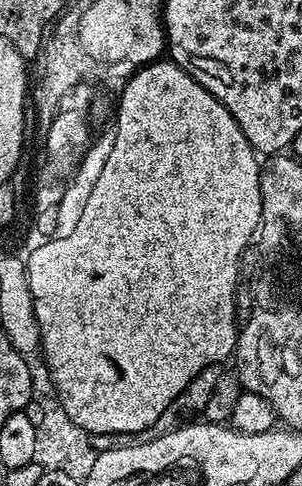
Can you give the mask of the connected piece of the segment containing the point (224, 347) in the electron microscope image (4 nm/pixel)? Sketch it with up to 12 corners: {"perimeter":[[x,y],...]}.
{"perimeter":[[133,72],[78,226],[26,256],[56,396],[152,428],[235,353],[258,153]]}

